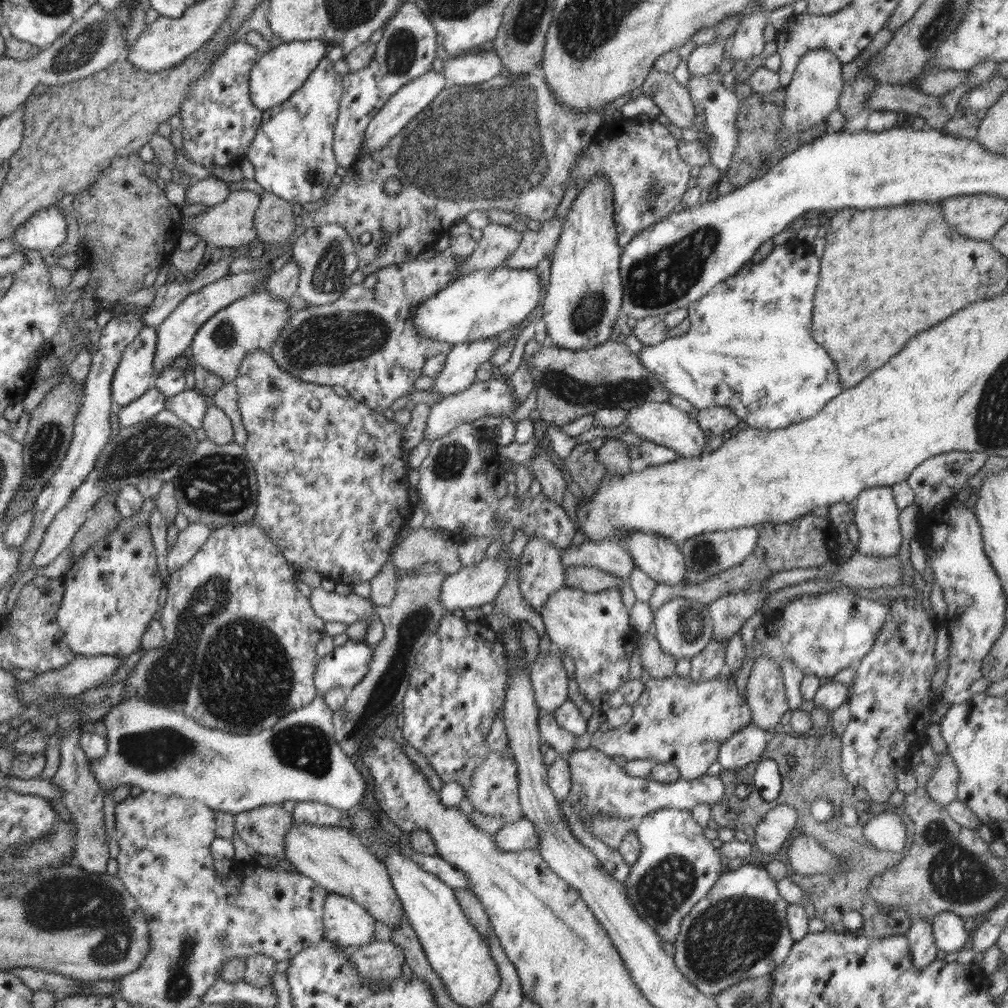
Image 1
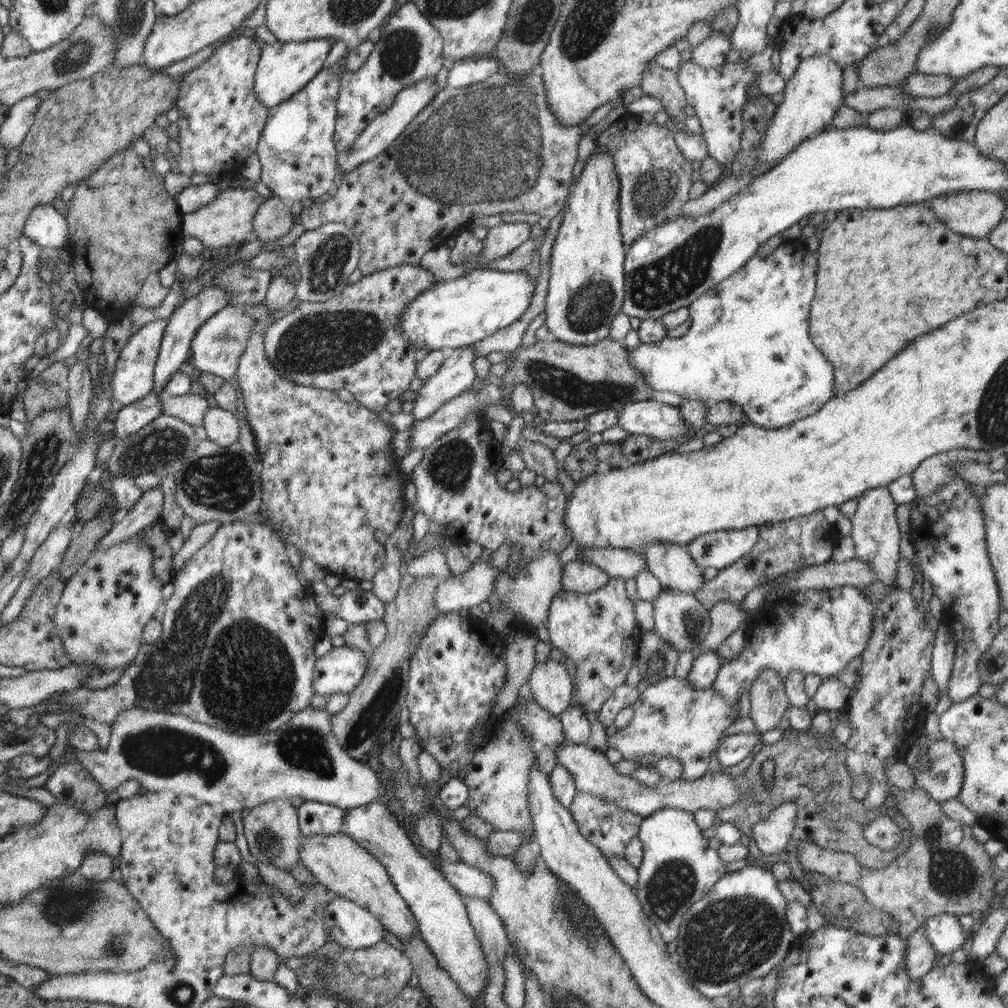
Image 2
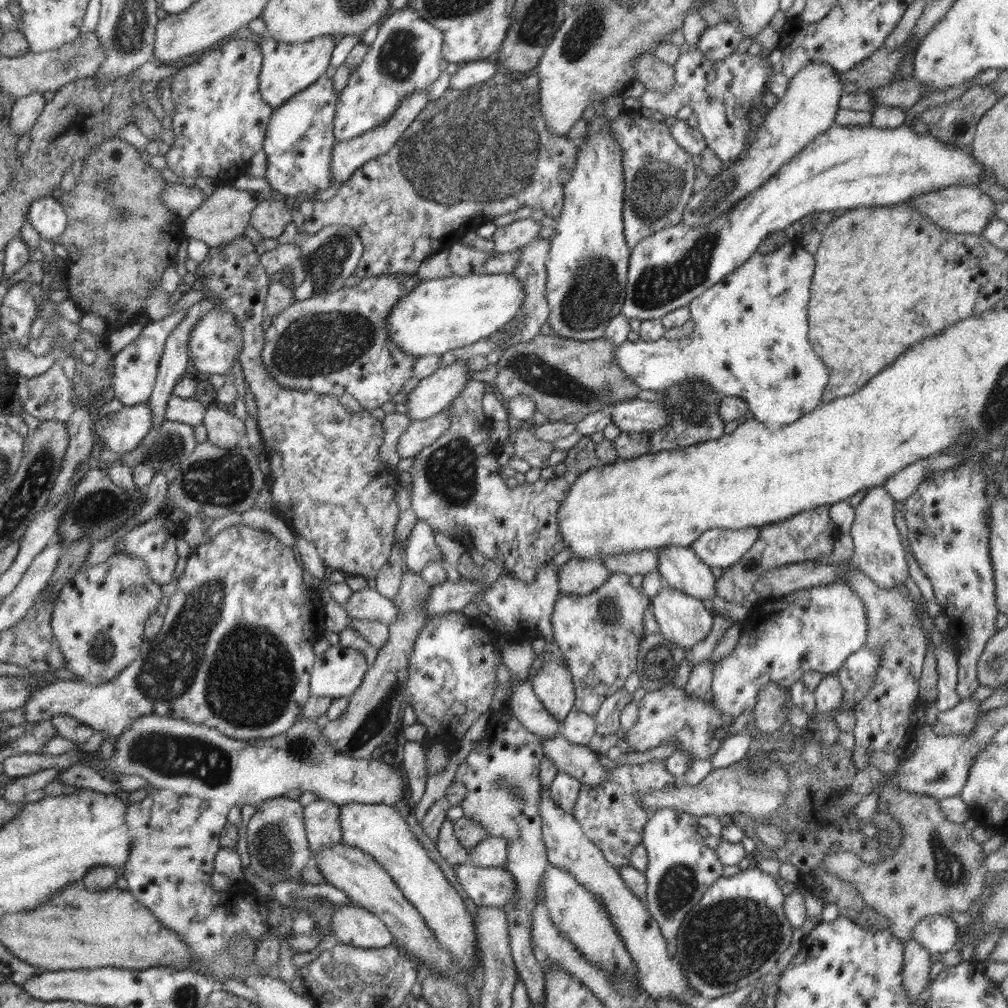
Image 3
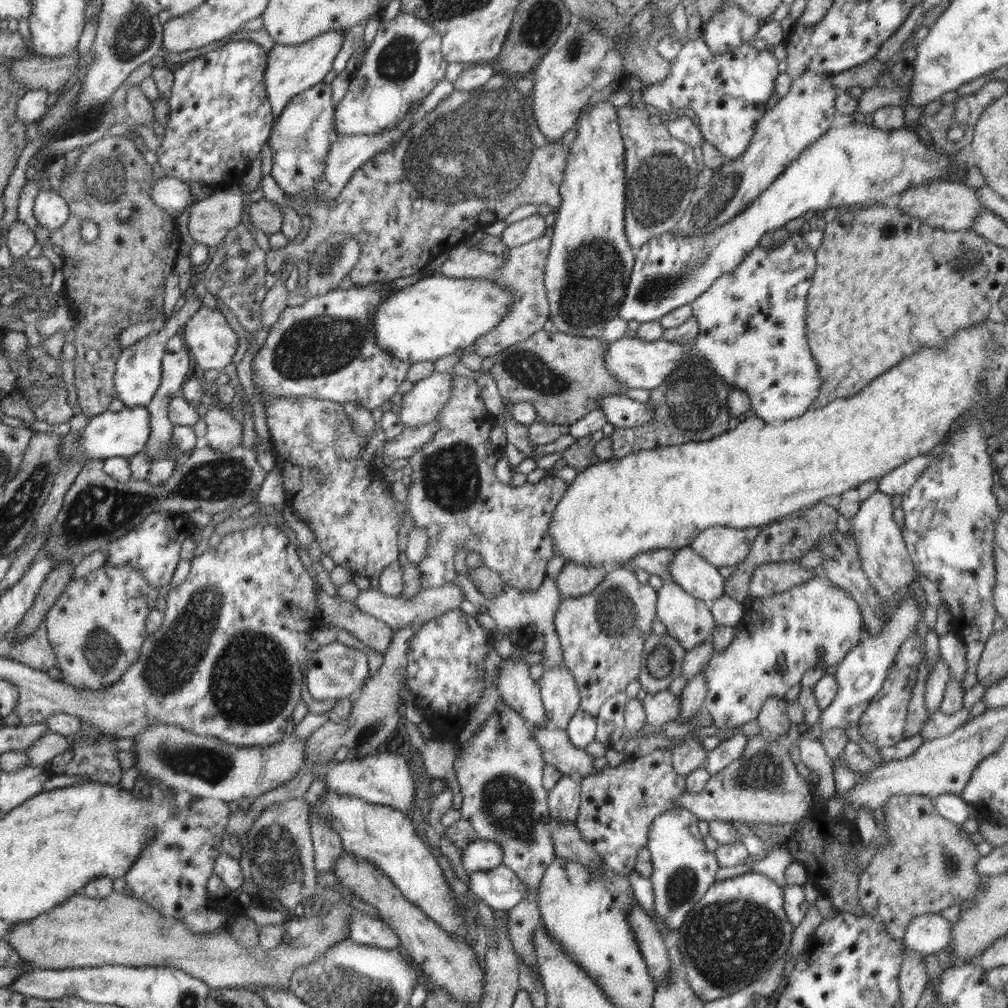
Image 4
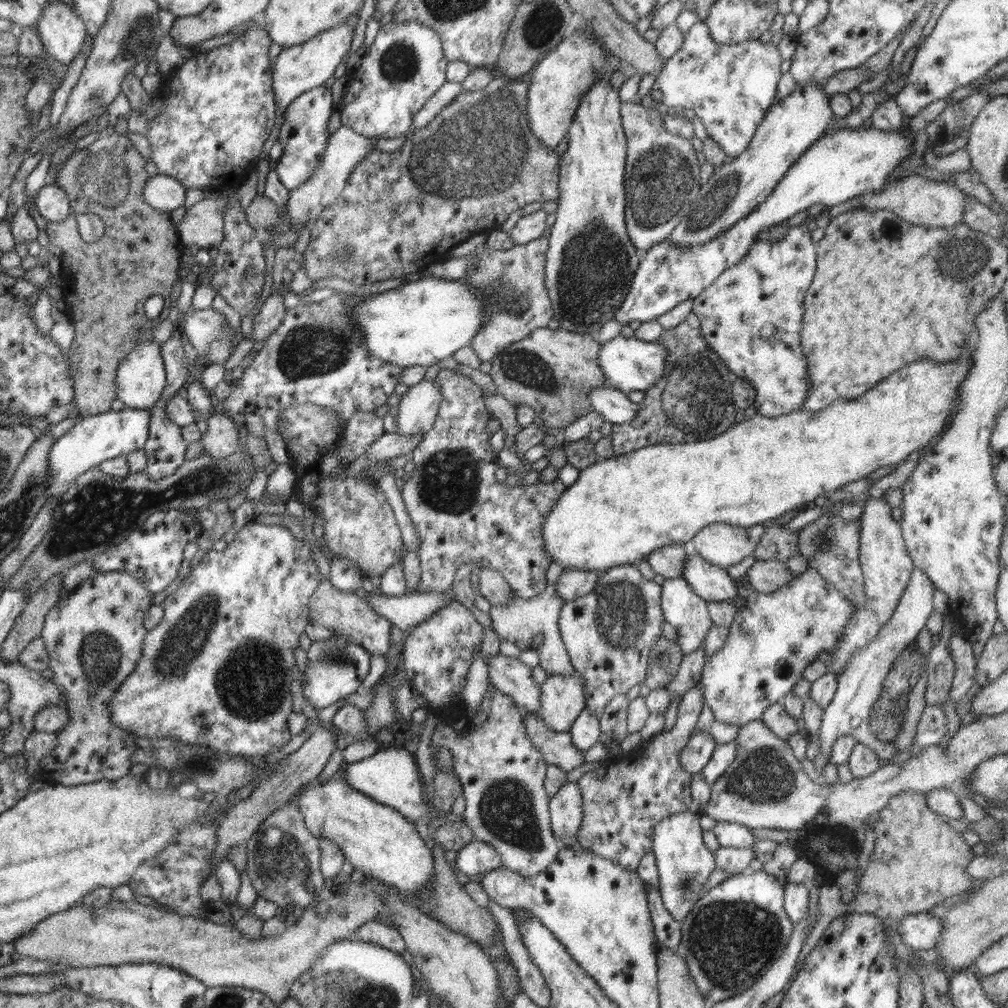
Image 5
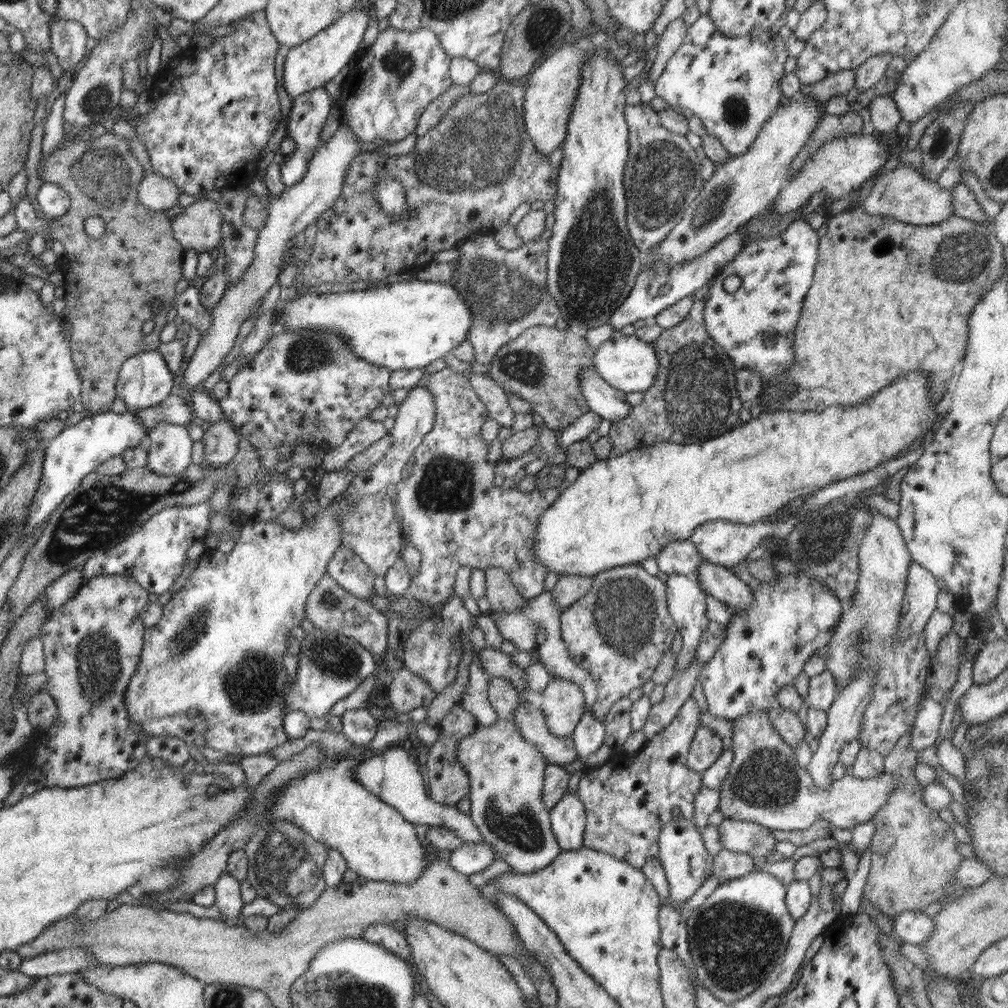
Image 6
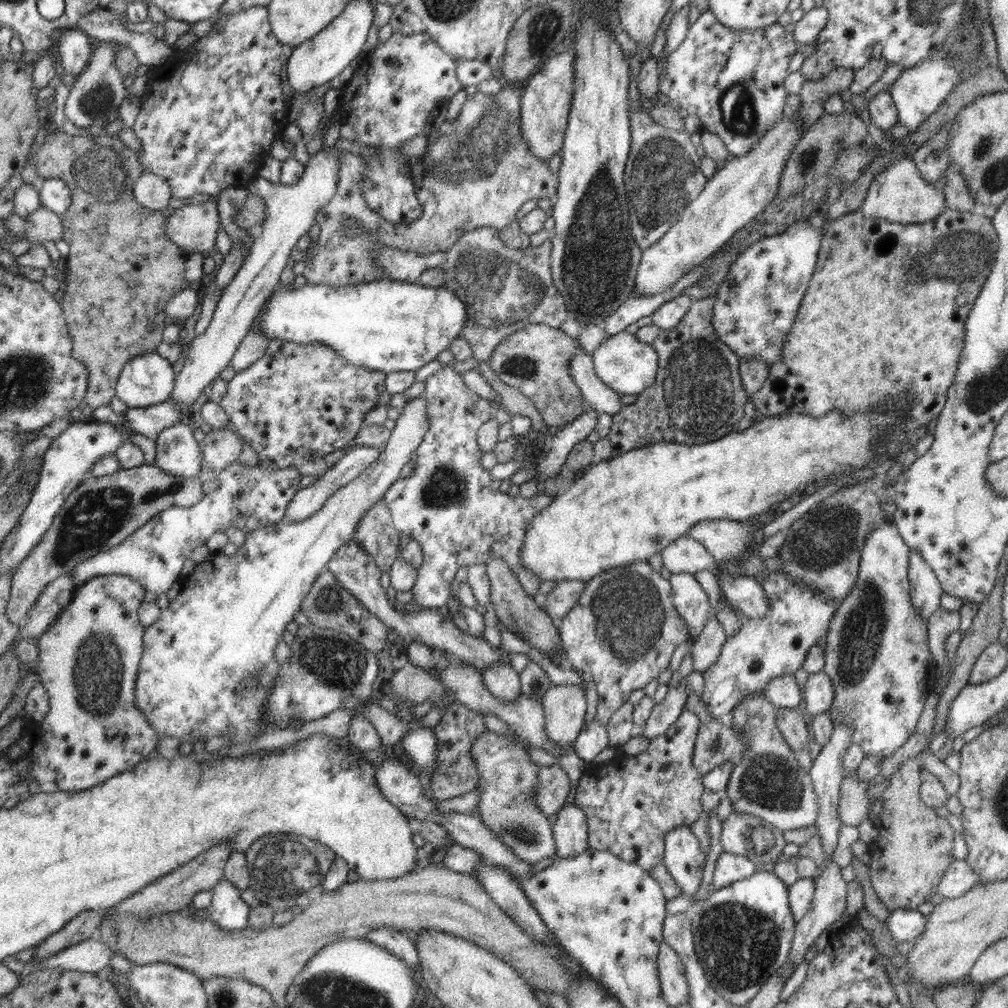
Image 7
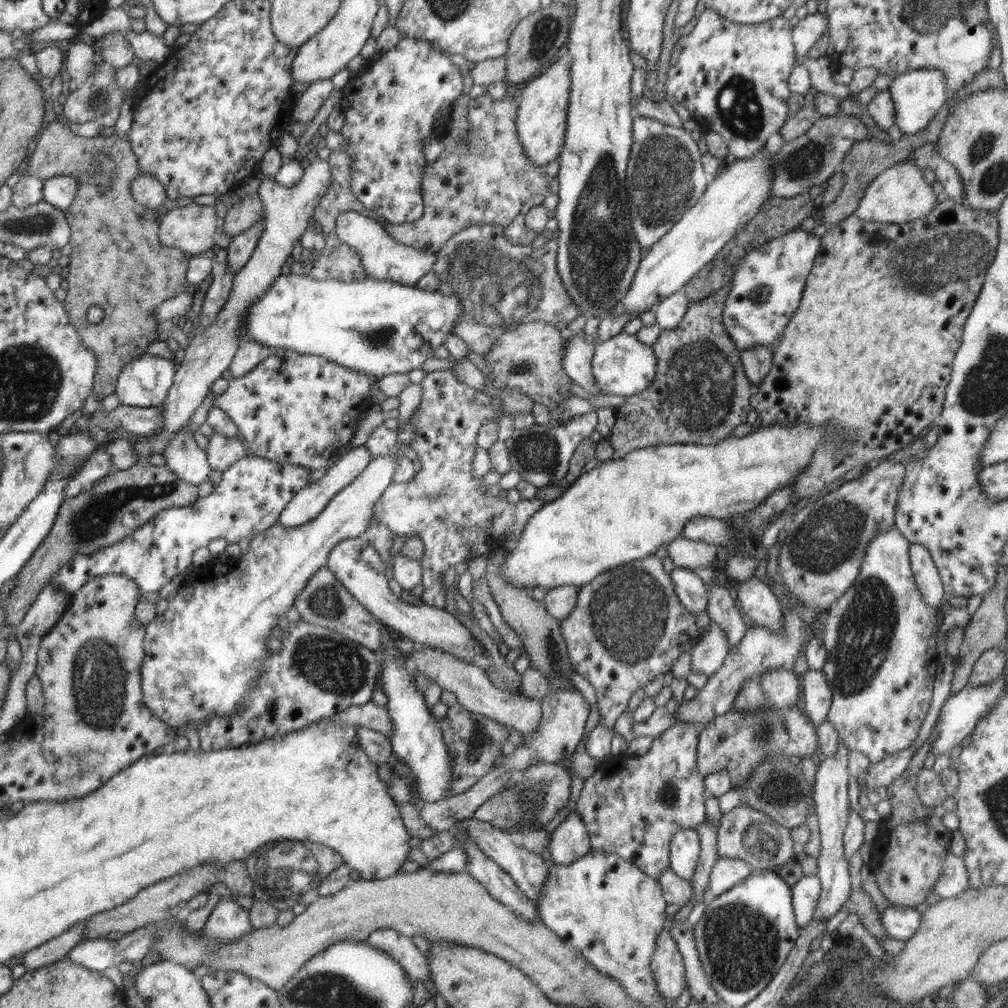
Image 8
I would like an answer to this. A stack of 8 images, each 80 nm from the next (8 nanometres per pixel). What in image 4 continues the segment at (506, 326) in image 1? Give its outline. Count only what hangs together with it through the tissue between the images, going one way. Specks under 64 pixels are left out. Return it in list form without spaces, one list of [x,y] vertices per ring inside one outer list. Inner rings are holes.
[[[440,274],[422,277],[414,284],[388,293],[373,314],[376,342],[382,350],[392,353],[410,364],[420,361],[438,360],[455,350],[474,345],[476,340],[490,332],[510,310],[513,294],[486,278],[448,278]]]

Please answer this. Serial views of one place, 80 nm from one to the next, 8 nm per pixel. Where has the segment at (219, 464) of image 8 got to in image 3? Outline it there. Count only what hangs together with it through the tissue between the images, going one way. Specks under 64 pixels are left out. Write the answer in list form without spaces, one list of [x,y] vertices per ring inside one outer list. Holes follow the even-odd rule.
[[[221,405],[208,407],[202,422],[207,428],[207,440],[214,446],[231,449],[245,441],[245,422]]]

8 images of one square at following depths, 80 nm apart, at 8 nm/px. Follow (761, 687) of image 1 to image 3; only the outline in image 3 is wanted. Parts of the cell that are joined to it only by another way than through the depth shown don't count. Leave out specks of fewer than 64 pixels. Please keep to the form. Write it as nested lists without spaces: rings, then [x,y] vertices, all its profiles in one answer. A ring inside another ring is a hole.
[[[768,682],[768,686],[764,686],[756,698],[752,715],[755,726],[766,733],[780,730],[782,724],[788,721],[789,707],[788,691],[774,682]]]

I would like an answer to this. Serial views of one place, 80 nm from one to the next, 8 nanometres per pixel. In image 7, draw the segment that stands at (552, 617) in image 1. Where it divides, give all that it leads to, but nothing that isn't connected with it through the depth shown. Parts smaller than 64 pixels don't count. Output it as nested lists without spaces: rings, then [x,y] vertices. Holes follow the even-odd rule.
[[[648,561],[632,562],[597,574],[585,583],[577,603],[558,624],[567,666],[576,671],[588,671],[596,684],[598,704],[595,719],[604,725],[621,704],[629,701],[633,690],[644,689],[670,666],[671,656],[682,643],[690,643],[688,627],[673,607],[670,584]]]

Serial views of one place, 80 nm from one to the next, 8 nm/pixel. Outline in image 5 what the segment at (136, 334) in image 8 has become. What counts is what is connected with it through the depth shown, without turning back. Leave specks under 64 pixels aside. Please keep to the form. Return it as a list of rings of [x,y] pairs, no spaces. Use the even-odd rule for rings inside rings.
[[[120,129],[118,131],[115,131],[111,135],[104,133],[99,139],[96,140],[96,142],[90,144],[90,146],[88,146],[87,148],[80,150],[80,152],[74,151],[73,154],[67,158],[66,162],[61,165],[60,170],[57,171],[57,175],[53,183],[67,194],[70,204],[70,218],[67,218],[60,223],[48,223],[45,231],[47,232],[48,240],[51,243],[51,247],[54,249],[60,248],[60,251],[58,251],[61,258],[61,272],[59,277],[61,277],[62,283],[60,284],[59,292],[61,293],[62,298],[66,300],[66,304],[69,308],[69,321],[72,325],[74,325],[75,328],[75,337],[70,349],[68,350],[68,356],[71,362],[72,372],[74,372],[73,383],[75,388],[76,401],[76,409],[74,410],[74,412],[79,414],[81,417],[101,414],[103,412],[108,412],[111,410],[112,401],[117,397],[115,376],[120,361],[139,342],[154,339],[154,337],[152,336],[152,330],[154,327],[158,326],[160,322],[164,322],[164,320],[167,319],[171,303],[170,296],[172,296],[172,290],[175,282],[179,279],[180,266],[182,263],[180,258],[180,249],[182,247],[182,244],[179,240],[176,226],[174,226],[171,220],[171,214],[156,210],[152,208],[152,206],[148,206],[148,204],[144,202],[144,198],[142,198],[142,191],[144,191],[144,185],[146,185],[146,181],[148,181],[148,178],[149,176],[147,174],[147,171],[145,170],[144,158],[139,154],[138,150],[136,150],[134,144],[132,144],[130,139],[126,137],[126,134],[123,134],[122,130]],[[88,213],[99,216],[106,225],[103,237],[93,243],[88,243],[81,239],[80,233],[78,233],[77,222],[73,219],[78,214]],[[151,296],[163,296],[163,299],[165,300],[164,308],[162,309],[159,316],[156,318],[148,318],[144,313],[144,303]],[[137,332],[142,332],[142,335],[140,335],[140,337],[136,337],[136,335],[134,334],[136,334]]]

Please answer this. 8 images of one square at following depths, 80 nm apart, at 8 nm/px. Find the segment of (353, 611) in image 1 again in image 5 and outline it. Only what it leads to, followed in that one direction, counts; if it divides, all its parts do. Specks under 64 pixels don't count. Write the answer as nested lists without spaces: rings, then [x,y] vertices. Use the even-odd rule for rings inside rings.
[[[448,590],[443,593],[412,592],[400,596],[370,593],[366,601],[372,610],[389,620],[391,625],[407,632],[430,619],[453,599],[454,594]]]

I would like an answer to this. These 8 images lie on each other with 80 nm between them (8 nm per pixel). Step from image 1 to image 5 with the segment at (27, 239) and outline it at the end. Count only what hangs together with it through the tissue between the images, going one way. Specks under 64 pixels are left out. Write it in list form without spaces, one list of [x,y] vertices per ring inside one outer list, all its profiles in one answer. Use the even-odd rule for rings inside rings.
[[[50,181],[40,188],[35,202],[40,216],[48,223],[60,223],[70,218],[67,194]]]

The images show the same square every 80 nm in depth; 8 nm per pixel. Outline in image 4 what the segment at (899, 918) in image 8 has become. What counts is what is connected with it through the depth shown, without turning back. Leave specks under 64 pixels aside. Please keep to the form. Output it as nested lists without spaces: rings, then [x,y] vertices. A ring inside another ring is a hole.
[[[921,914],[912,919],[901,940],[920,954],[938,954],[951,944],[952,927],[940,914]]]

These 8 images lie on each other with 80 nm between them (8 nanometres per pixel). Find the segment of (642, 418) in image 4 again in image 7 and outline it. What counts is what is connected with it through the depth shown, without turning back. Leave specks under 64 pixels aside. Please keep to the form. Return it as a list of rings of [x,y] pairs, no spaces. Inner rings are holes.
[[[581,348],[572,359],[570,370],[583,400],[587,400],[596,413],[603,412],[612,416],[623,407],[620,395],[606,386],[595,373],[590,352]]]

